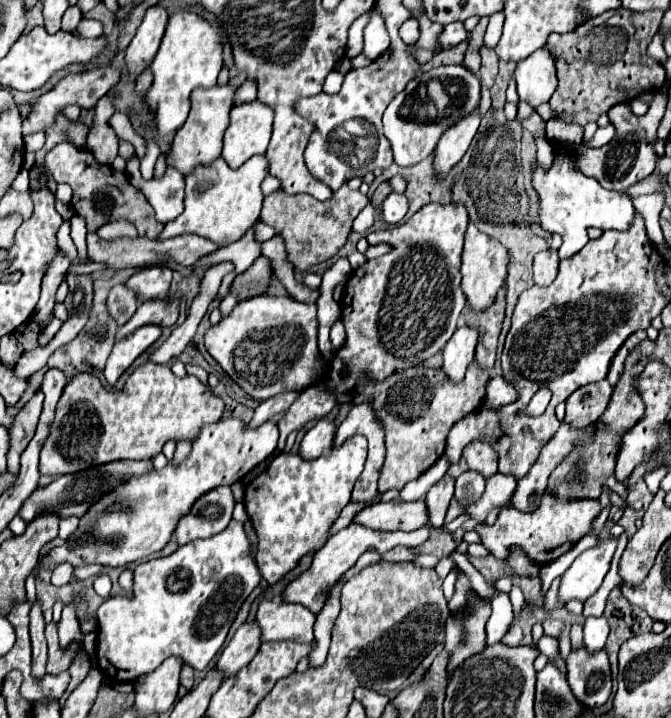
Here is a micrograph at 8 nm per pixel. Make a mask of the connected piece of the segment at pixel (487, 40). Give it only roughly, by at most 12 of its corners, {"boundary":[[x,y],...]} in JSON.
{"boundary":[[504,12],[490,16],[484,44],[494,48],[502,34]]}

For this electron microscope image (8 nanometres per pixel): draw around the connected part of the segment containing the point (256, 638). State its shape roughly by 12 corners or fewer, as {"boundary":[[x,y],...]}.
{"boundary":[[256,622],[242,624],[216,670],[234,676],[260,648]]}

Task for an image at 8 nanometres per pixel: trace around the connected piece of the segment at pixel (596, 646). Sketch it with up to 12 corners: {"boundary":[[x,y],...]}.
{"boundary":[[604,616],[586,618],[584,648],[600,652],[608,638]]}

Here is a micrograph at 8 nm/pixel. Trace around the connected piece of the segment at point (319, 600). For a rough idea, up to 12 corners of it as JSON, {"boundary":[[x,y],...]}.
{"boundary":[[350,524],[316,552],[282,592],[318,614],[330,588],[370,546],[418,546],[414,532],[378,532]]}

